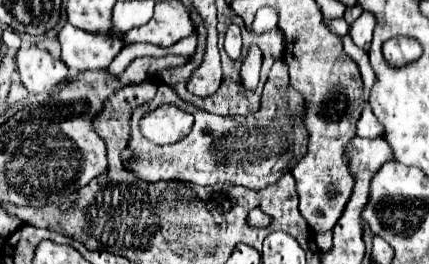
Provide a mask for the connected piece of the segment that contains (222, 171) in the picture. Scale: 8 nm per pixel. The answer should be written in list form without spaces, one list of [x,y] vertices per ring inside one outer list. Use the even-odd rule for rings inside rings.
[[[277,60],[269,72],[269,80],[265,82],[263,88],[261,108],[249,116],[243,116],[245,120],[241,122],[241,126],[227,126],[227,122],[231,122],[233,116],[215,116],[201,108],[195,108],[185,100],[173,104],[195,116],[195,126],[191,134],[181,142],[157,146],[141,134],[139,120],[143,118],[145,112],[149,112],[149,106],[139,108],[131,120],[129,146],[135,152],[135,162],[131,164],[131,170],[135,172],[135,176],[147,182],[181,180],[205,186],[215,182],[263,182],[263,180],[275,182],[281,174],[291,172],[295,162],[307,154],[309,132],[303,126],[305,100],[299,92],[291,90],[287,64],[283,60]],[[205,128],[209,128],[211,134],[205,134],[203,132]]]

